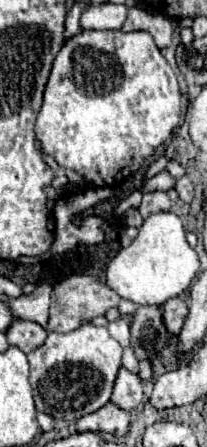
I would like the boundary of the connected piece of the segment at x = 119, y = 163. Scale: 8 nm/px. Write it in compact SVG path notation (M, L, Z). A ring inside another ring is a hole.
M85 30L85 32L79 32L77 36L69 38L63 44L61 52L57 54L57 58L53 62L51 76L49 76L49 82L47 82L47 88L45 88L45 96L43 96L43 106L39 110L37 124L35 124L35 134L37 134L37 140L39 140L41 148L43 148L43 152L49 154L49 156L53 156L59 166L71 168L71 170L79 172L81 176L85 176L91 186L115 186L115 184L123 182L127 176L131 176L133 172L137 172L139 164L147 156L151 156L155 152L155 148L161 146L173 134L173 130L177 126L180 126L181 116L179 121L179 114L181 114L181 110L186 110L189 104L188 95L182 94L181 91L179 92L179 87L188 86L188 83L186 83L184 76L180 75L181 71L175 57L176 47L177 44L173 35L171 46L160 49L161 52L159 52L159 48L155 46L155 42L153 42L153 38L151 38L149 32L121 32L121 30L117 30L117 32L97 32L97 30Z

